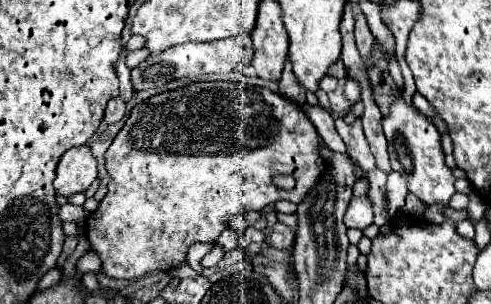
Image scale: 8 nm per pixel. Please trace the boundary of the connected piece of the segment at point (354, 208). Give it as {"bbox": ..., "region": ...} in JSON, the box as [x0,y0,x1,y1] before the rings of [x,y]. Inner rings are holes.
{"bbox":[344,195,372,229],"region":[[[362,195],[360,199],[352,199],[348,205],[348,211],[344,215],[344,223],[346,227],[354,227],[354,229],[366,229],[368,225],[372,225],[372,203],[366,195]]]}

